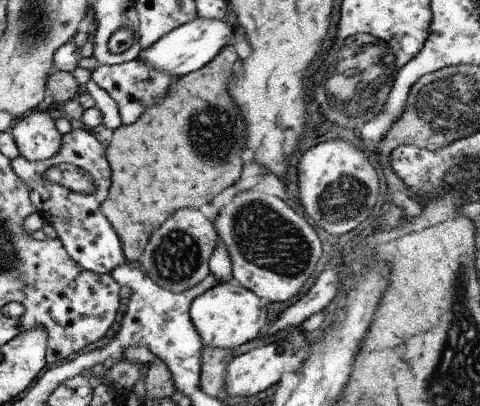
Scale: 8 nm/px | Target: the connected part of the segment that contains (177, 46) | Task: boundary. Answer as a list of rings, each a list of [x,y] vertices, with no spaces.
[[[197,17],[192,22],[175,28],[150,48],[141,49],[137,59],[140,62],[146,62],[148,66],[154,66],[156,70],[166,70],[177,80],[185,74],[206,66],[215,56],[220,54],[224,46],[228,46],[230,36],[232,36],[232,28],[226,22],[214,18]]]

